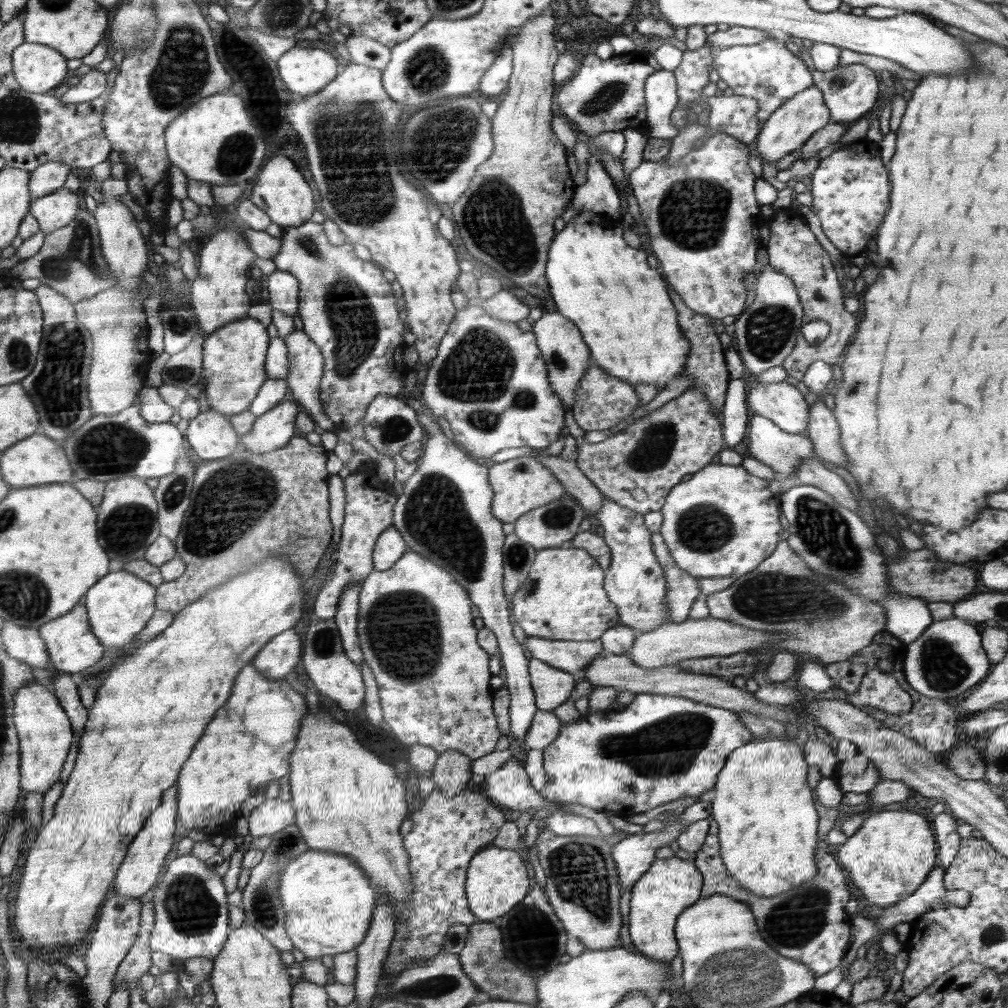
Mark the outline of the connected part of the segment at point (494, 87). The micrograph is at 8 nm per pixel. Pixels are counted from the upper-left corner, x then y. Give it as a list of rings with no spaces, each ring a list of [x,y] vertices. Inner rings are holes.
[[[511,49],[502,51],[501,56],[495,59],[494,65],[486,71],[478,85],[478,94],[498,96],[504,94],[509,88],[509,81],[513,75],[513,52]]]

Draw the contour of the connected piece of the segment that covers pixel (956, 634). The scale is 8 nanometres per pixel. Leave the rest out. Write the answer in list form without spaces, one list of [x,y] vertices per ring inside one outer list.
[[[958,618],[933,622],[925,634],[907,645],[903,671],[906,682],[916,692],[945,701],[956,698],[989,675],[990,662],[981,645],[981,633]]]

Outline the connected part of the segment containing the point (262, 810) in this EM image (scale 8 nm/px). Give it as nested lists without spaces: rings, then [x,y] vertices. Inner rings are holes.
[[[278,797],[266,799],[250,814],[248,839],[276,834],[296,822],[296,809],[291,801],[283,801]]]

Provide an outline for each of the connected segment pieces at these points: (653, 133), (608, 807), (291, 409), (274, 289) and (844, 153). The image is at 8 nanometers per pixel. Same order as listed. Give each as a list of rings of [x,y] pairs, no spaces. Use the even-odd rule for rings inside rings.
[[[658,70],[646,84],[646,136],[650,140],[672,140],[679,132],[672,127],[670,119],[678,104],[674,72]]]
[[[641,693],[623,707],[588,713],[575,722],[563,723],[556,740],[543,748],[547,783],[542,794],[555,803],[575,802],[612,816],[629,818],[684,796],[700,797],[700,794],[712,791],[714,784],[717,784],[716,776],[723,769],[718,768],[720,756],[724,758],[726,750],[730,756],[750,739],[753,739],[753,733],[730,709],[704,704],[689,697]],[[708,746],[712,746],[714,752],[712,764],[694,762],[694,758]]]
[[[290,396],[284,398],[276,407],[257,417],[252,425],[251,431],[242,437],[245,451],[255,453],[270,452],[285,446],[294,437],[294,427],[297,422],[297,416],[301,414],[302,406],[294,401]]]
[[[276,269],[264,278],[272,310],[283,312],[292,318],[300,310],[300,284],[297,276]]]
[[[864,139],[857,142],[855,146],[845,146],[834,151],[830,156],[817,160],[818,167],[808,176],[806,182],[808,190],[812,193],[812,212],[814,216],[820,219],[824,234],[831,240],[834,246],[837,246],[842,252],[854,254],[860,253],[860,248],[866,248],[868,242],[874,234],[874,230],[882,224],[884,214],[888,210],[888,194],[890,194],[890,180],[888,180],[888,170],[884,168],[884,162],[880,160],[880,144],[870,142]]]

